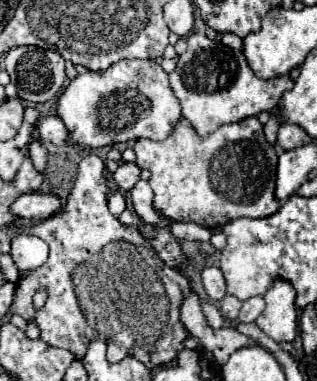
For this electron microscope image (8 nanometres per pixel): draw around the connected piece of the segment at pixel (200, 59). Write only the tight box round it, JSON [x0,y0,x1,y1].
[168,33,294,137]

